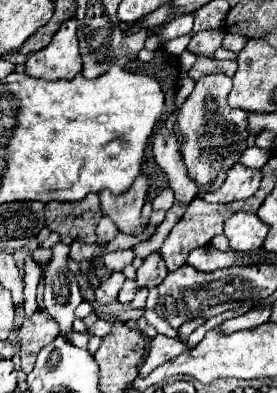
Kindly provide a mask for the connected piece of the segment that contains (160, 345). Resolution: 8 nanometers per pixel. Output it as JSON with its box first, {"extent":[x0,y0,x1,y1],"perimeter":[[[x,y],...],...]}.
{"extent":[139,334,189,376],"perimeter":[[[157,334],[153,340],[151,340],[151,350],[149,350],[149,356],[147,360],[143,362],[143,366],[139,366],[139,374],[141,376],[147,376],[151,374],[157,366],[161,366],[163,362],[187,352],[189,346],[183,342],[183,340],[175,340],[175,338],[167,338],[167,336],[161,336]]]}

